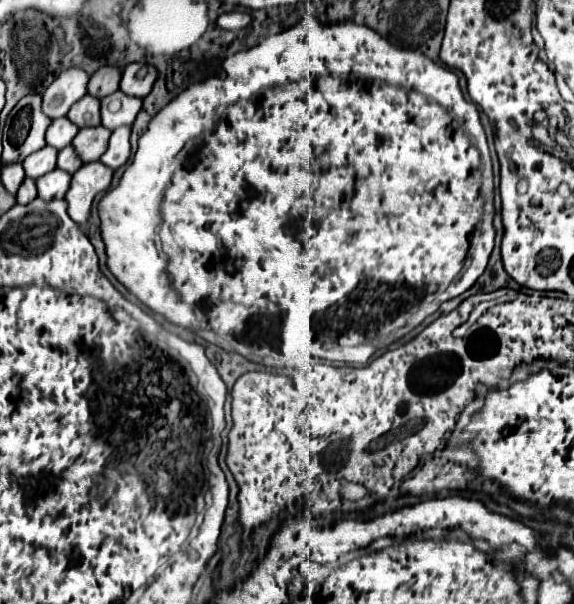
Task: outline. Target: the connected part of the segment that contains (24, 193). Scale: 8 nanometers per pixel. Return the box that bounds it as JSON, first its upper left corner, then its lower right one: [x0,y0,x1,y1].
[17,179,37,205]

